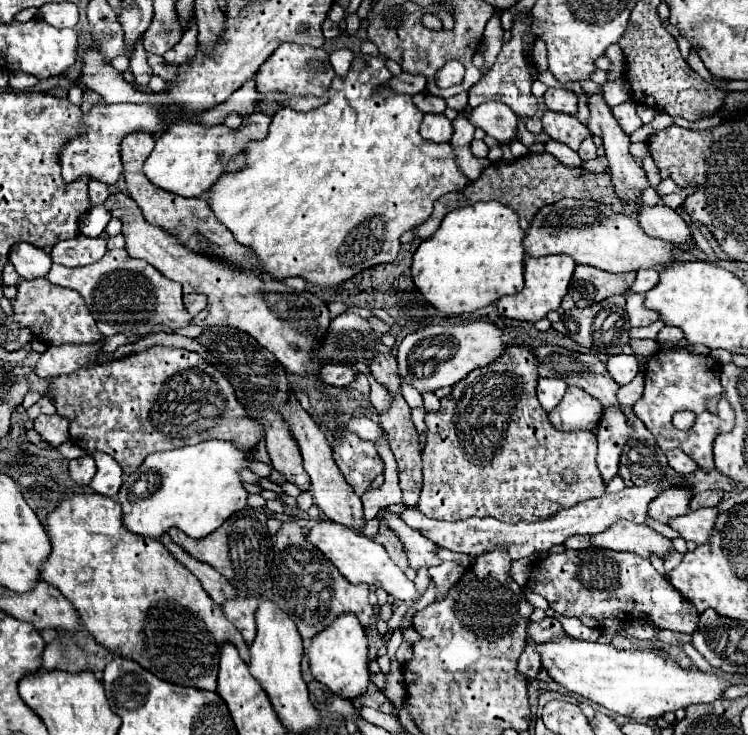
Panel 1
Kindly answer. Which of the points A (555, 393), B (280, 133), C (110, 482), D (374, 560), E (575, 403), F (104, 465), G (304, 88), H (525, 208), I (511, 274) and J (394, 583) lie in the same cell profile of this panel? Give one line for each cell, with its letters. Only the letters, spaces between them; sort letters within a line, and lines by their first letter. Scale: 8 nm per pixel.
A
B
C F
D J
E
G
H
I

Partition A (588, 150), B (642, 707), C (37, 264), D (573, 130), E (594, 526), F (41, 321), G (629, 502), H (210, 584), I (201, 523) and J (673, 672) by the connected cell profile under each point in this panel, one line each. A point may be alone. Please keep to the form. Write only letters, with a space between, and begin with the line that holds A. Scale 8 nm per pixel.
A
B J
C
D
E G
F
H
I

